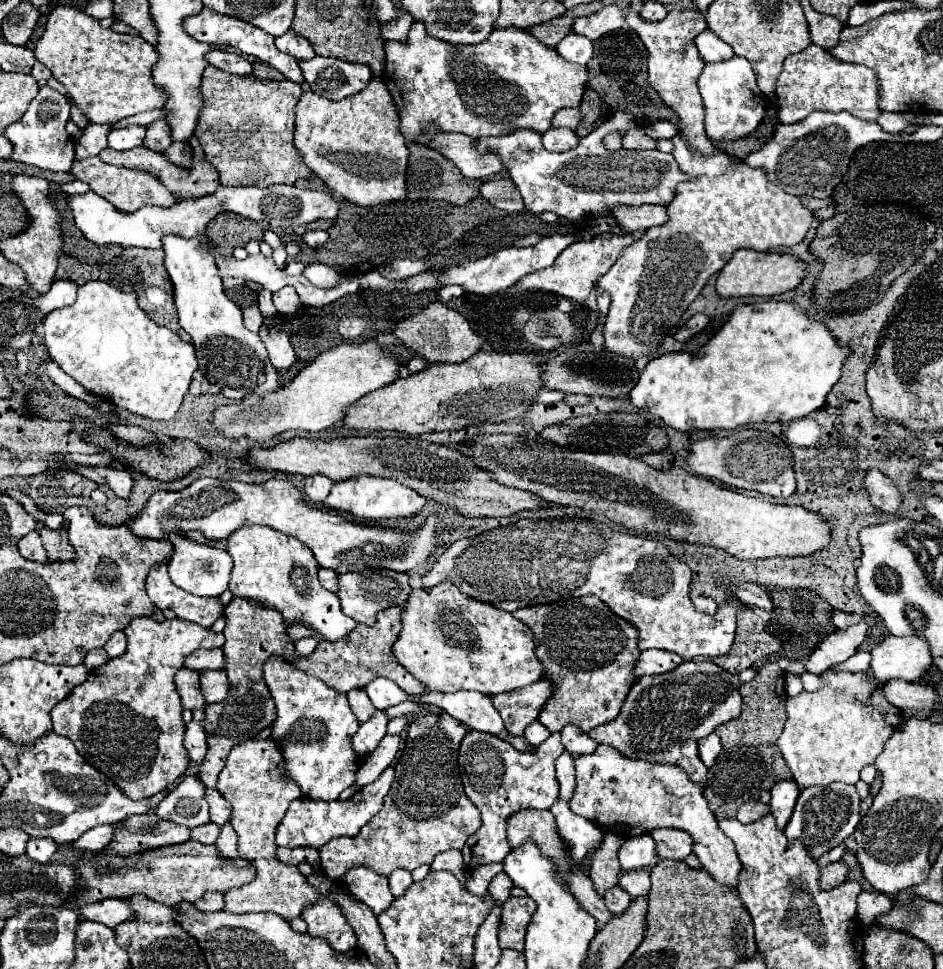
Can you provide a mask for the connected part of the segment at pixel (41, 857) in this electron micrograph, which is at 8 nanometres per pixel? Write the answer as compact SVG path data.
M30 838L26 846L26 854L32 860L38 860L42 864L52 860L52 854L58 850L58 844L52 838Z

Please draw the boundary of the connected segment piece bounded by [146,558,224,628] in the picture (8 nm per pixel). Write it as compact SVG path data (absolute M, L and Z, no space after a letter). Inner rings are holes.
M164 558L150 570L146 580L146 594L160 610L170 608L178 618L210 628L224 614L224 604L220 598L202 598L180 590L168 576L168 562L170 558Z

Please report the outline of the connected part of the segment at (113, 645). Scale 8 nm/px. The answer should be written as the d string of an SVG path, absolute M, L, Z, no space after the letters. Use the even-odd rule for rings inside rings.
M114 632L114 634L110 636L110 640L106 642L104 650L108 652L110 658L122 656L122 654L126 652L126 634L124 634L124 632Z

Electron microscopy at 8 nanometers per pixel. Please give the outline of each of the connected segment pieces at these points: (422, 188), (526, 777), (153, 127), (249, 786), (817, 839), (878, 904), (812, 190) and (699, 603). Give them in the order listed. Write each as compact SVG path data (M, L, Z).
M408 142L408 150L410 150L410 158L408 158L408 170L406 170L406 190L410 200L422 200L422 198L444 200L444 202L462 206L480 194L482 180L472 180L462 176L460 170L454 166L454 162L444 158L440 152L414 142Z
M470 730L470 734L466 734L460 744L458 756L460 776L466 796L476 804L476 808L480 808L482 826L470 836L470 840L466 840L466 854L462 854L464 870L478 868L490 862L502 862L510 852L510 844L506 838L508 818L524 808L548 810L554 800L558 800L554 762L562 752L564 746L560 742L560 732L552 733L546 742L534 746L530 752L518 752L512 744L494 734L476 730Z
M156 120L156 122L148 124L144 146L152 148L156 152L162 152L162 150L166 150L166 146L170 146L170 128L166 128L164 120Z
M272 738L266 740L246 740L238 744L228 760L224 770L218 776L216 790L232 804L232 828L238 834L238 850L240 856L252 860L256 866L258 878L242 888L228 890L224 894L224 910L232 914L244 912L276 912L284 920L292 920L300 916L302 908L312 904L320 892L306 882L306 876L298 872L296 866L288 866L276 860L276 842L274 842L274 828L278 820L286 814L286 808L292 800L302 796L300 786L286 776L286 764L282 756L282 748Z
M834 782L828 786L810 786L800 792L792 818L786 824L788 830L784 832L790 840L802 840L808 852L814 858L820 858L824 852L842 844L856 830L860 822L858 808L860 808L860 796L852 784Z
M864 890L864 892L860 892L860 896L858 896L858 910L856 910L856 914L858 914L858 920L860 920L862 924L872 926L872 920L874 920L878 914L888 912L890 908L892 908L892 902L890 902L890 898L888 898L886 894Z
M812 112L798 124L778 124L774 136L760 150L746 156L746 164L752 168L762 168L768 180L780 186L786 194L830 198L834 186L840 184L848 170L852 154L860 146L878 142L880 138L886 142L896 142L900 140L900 134L888 134L876 122L858 120L848 112Z
M706 596L694 598L692 602L694 602L694 608L696 608L696 610L700 610L700 612L706 612L706 614L716 614L716 610L718 610L716 602L714 602L712 598L706 598Z

